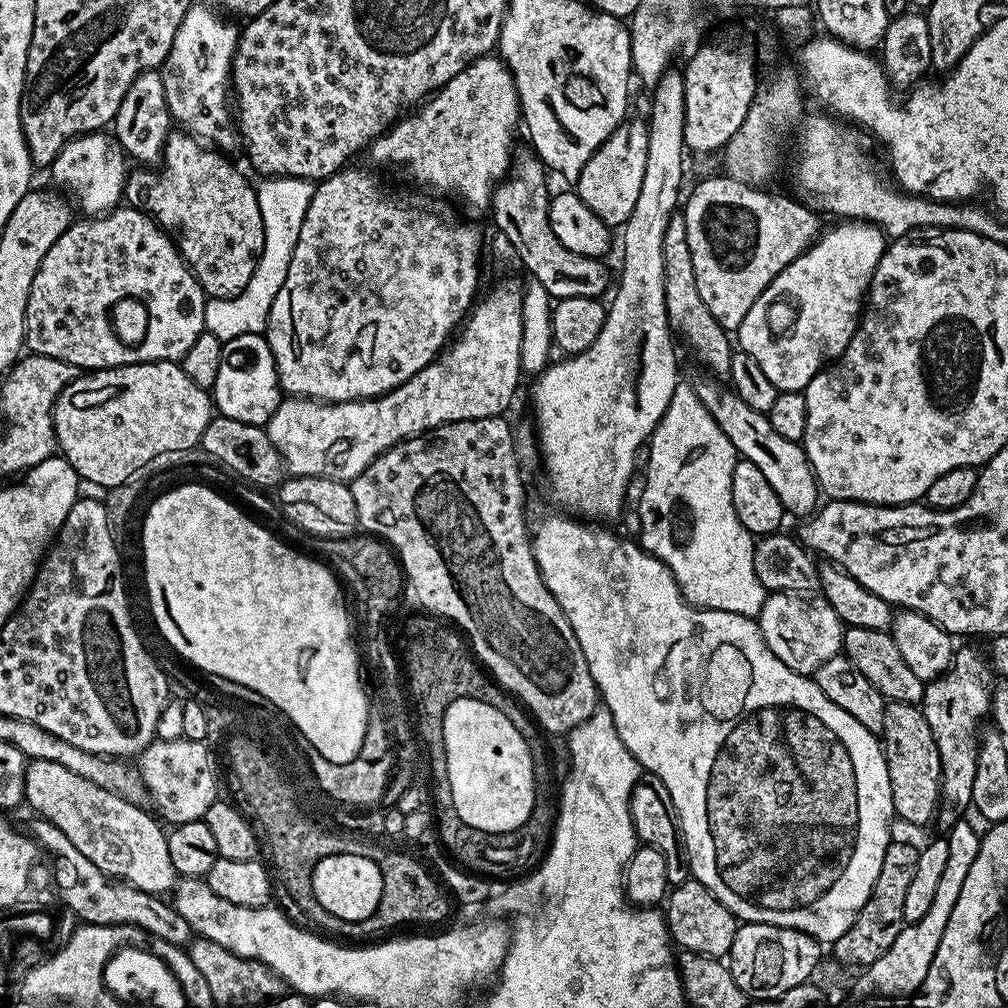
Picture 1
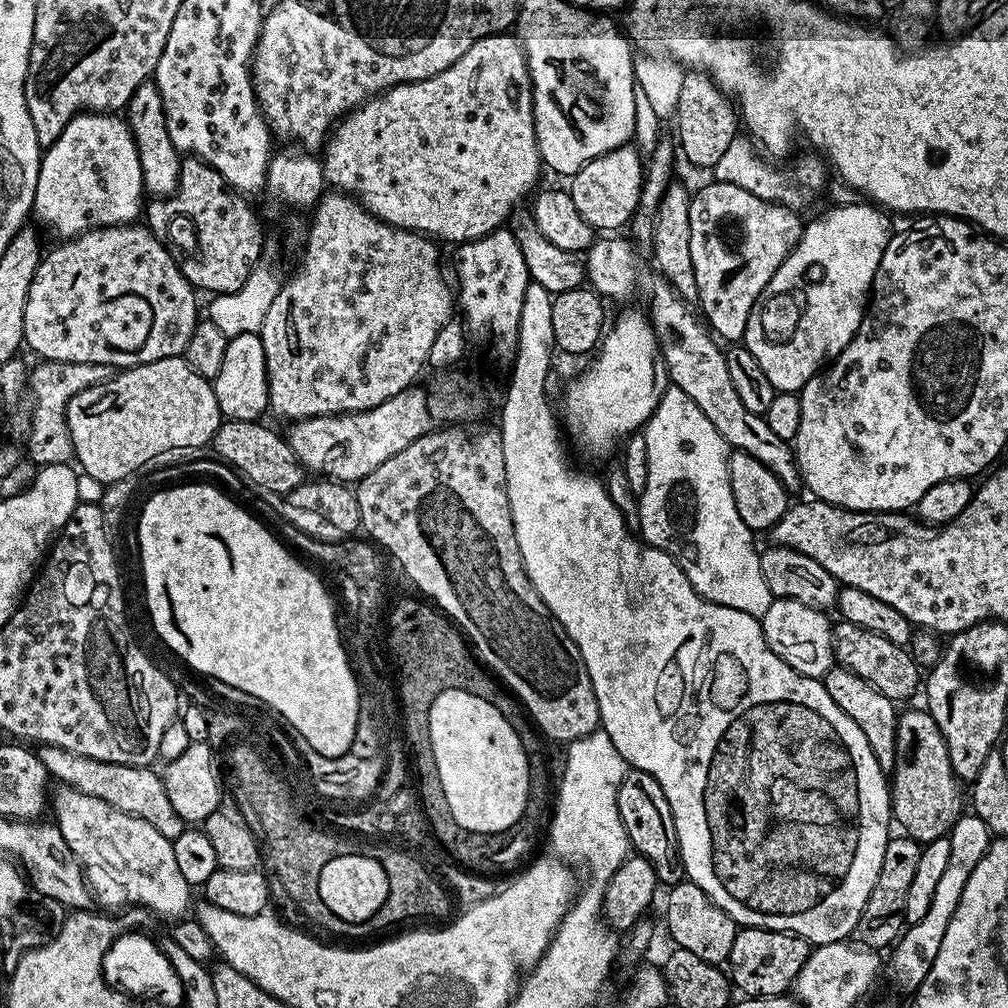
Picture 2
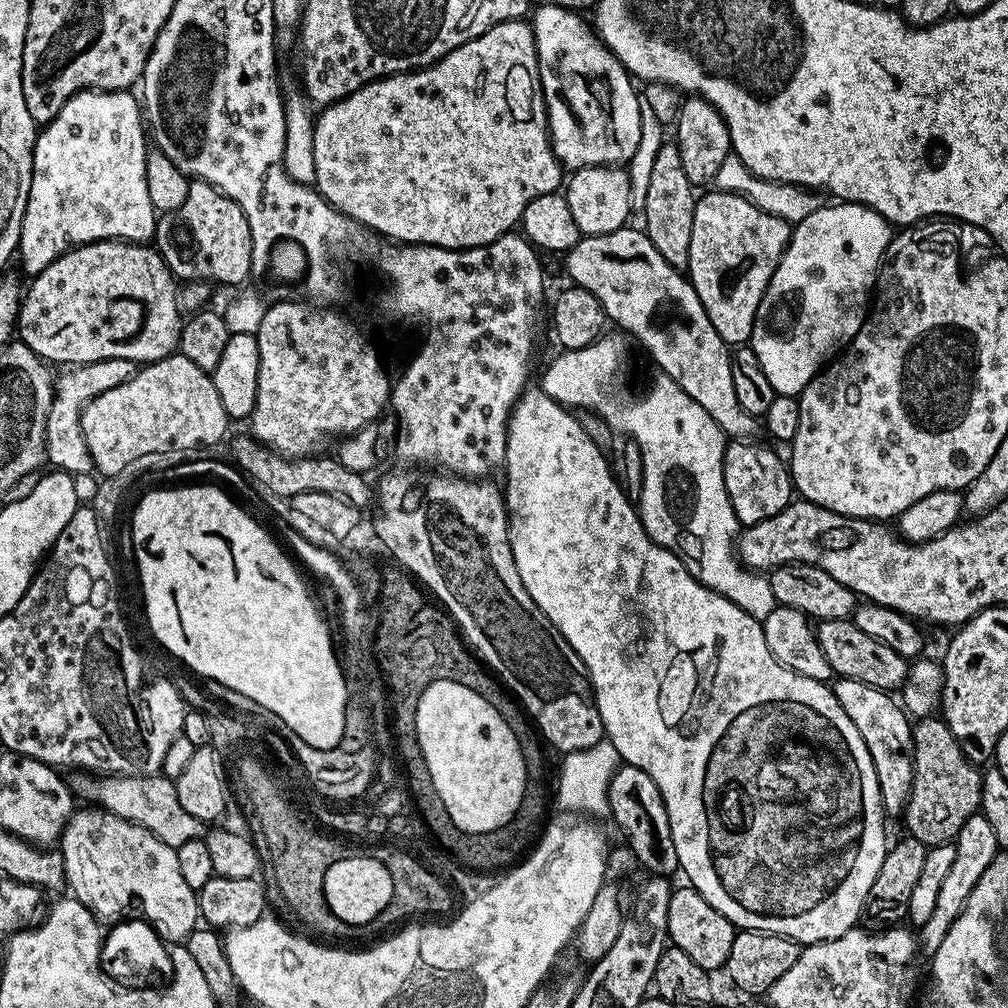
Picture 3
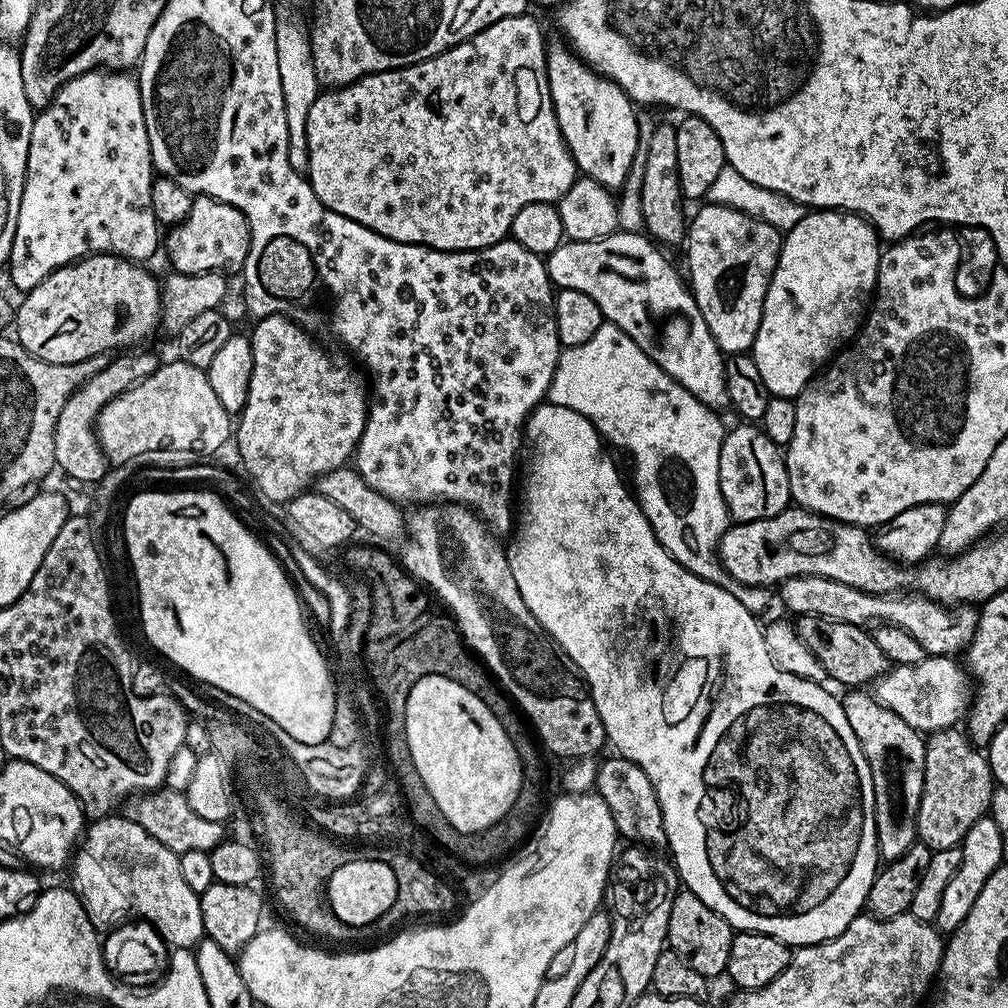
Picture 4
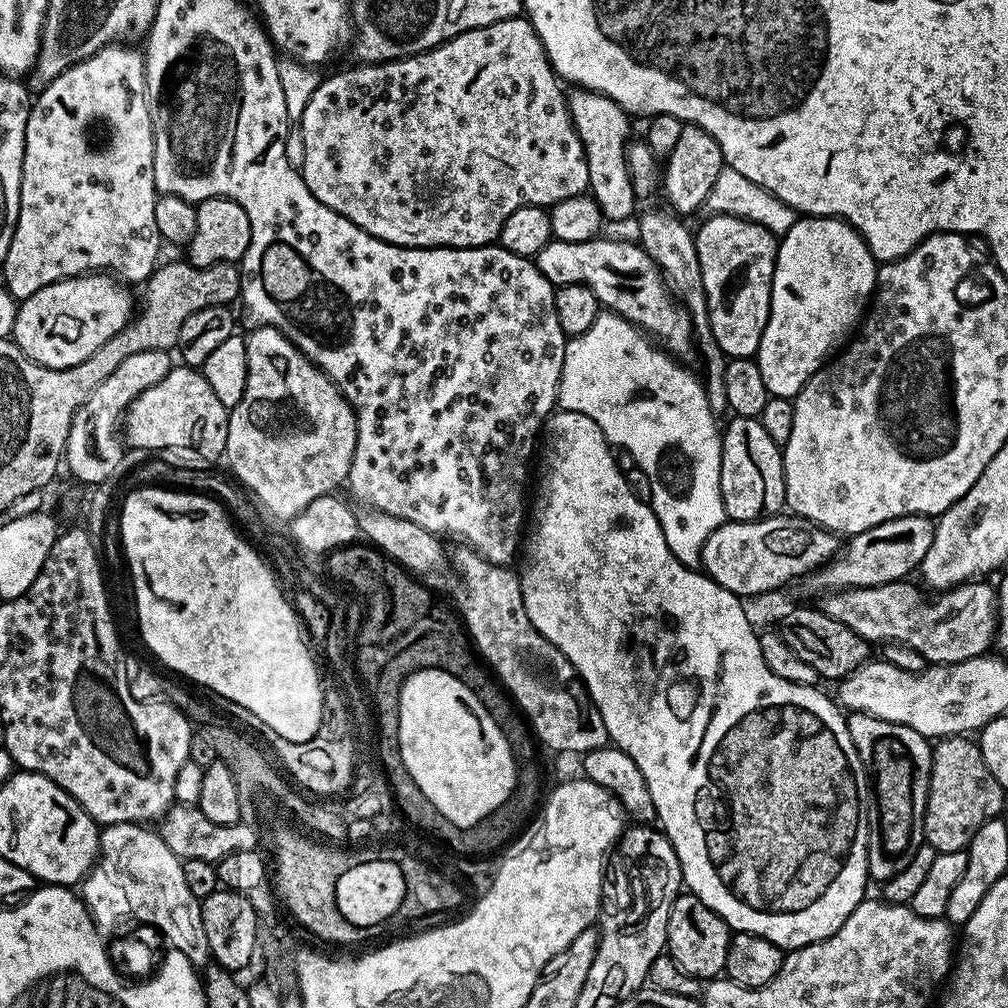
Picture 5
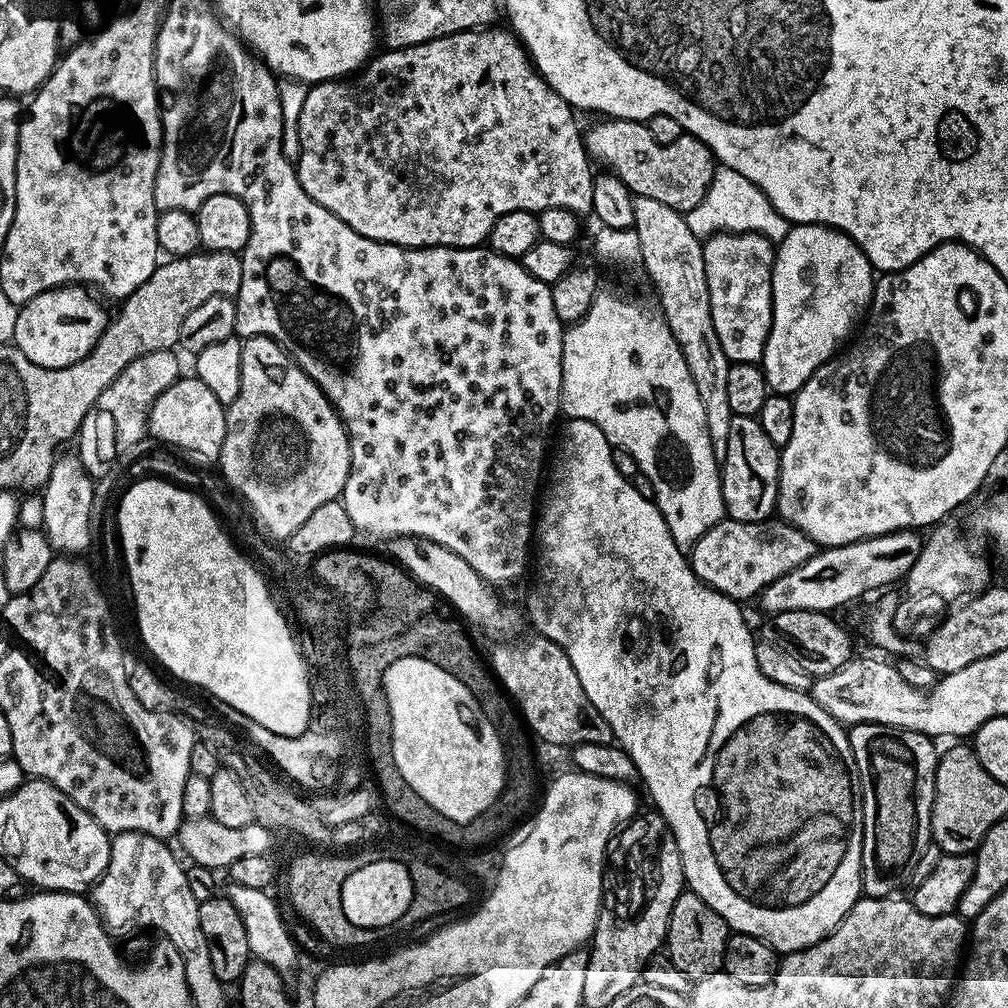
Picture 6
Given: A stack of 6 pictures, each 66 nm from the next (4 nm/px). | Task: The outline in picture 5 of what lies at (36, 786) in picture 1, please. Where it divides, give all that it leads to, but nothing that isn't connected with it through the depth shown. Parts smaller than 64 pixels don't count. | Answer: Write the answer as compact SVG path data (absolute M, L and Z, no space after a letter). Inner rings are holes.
M110 824L101 831L98 859L82 881L84 906L92 916L92 921L101 930L112 928L119 920L133 916L136 919L133 921L155 928L171 947L182 950L182 954L190 958L197 970L203 969L209 963L210 953L206 942L206 930L202 930L200 901L196 900L194 894L190 894L186 887L181 859L166 846L159 831L152 829L151 832L148 828L151 827L144 824Z

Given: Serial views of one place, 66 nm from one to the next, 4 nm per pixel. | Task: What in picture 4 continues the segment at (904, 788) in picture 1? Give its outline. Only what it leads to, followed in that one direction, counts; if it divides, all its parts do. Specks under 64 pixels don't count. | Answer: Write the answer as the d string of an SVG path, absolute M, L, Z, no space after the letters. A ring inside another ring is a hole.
M959 727L931 733L924 741L924 785L916 819L919 843L933 850L957 847L966 830L970 830L978 818L989 815L993 787L987 755Z

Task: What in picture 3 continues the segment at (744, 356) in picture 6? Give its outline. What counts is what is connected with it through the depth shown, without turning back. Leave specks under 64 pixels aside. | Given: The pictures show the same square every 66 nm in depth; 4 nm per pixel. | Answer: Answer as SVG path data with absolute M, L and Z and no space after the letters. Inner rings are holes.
M708 191L712 192L706 193L705 196L701 195L696 202L696 209L694 210L694 231L690 234L690 262L686 269L686 275L691 280L694 290L698 294L698 298L702 298L702 306L710 318L710 322L714 322L714 330L718 330L718 334L729 346L744 346L752 339L752 327L754 326L754 318L758 314L758 306L762 302L762 294L766 294L766 286L770 282L770 278L774 274L778 262L784 257L784 251L788 248L788 240L792 237L793 225L787 224L781 216L766 214L766 210L754 206L746 197L740 196L737 192Z

